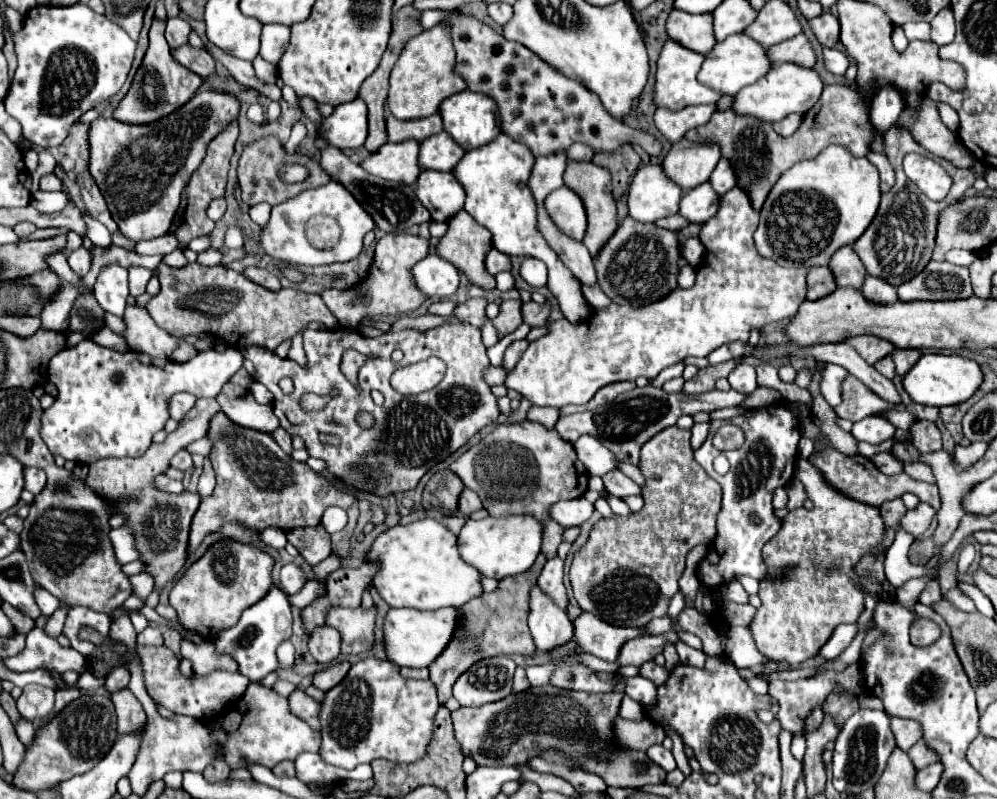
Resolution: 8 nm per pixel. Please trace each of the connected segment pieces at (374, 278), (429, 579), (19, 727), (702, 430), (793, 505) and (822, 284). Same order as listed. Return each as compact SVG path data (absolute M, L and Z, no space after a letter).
M386 234L376 244L374 266L370 268L370 276L362 284L354 286L352 290L344 290L344 292L324 290L320 296L344 328L358 328L360 320L368 314L382 314L382 316L390 314L392 316L392 314L404 314L404 312L416 310L424 300L428 300L428 296L424 296L416 288L416 282L412 278L412 266L428 256L428 246L430 242L420 236Z
M424 518L408 526L392 526L376 538L370 550L370 560L380 560L382 564L382 570L374 576L374 588L378 588L382 598L396 608L458 608L472 598L480 598L480 572L460 558L456 540L456 534L432 518Z
M21 717L21 719L14 724L14 727L23 744L28 745L33 742L35 729L31 721Z
M708 422L706 424L694 424L692 426L692 448L700 448L702 442L706 440L708 436Z
M790 480L790 484L788 484L786 490L788 490L788 504L786 504L786 508L788 510L800 508L802 502L806 500L806 492L802 488L802 482L800 480Z
M810 268L808 272L808 300L820 300L832 294L838 288L832 270L826 268Z

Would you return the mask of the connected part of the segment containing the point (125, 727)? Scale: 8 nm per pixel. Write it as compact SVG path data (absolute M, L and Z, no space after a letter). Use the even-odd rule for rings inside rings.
M124 688L122 692L112 694L112 702L118 714L118 736L140 734L146 726L146 714L136 696Z

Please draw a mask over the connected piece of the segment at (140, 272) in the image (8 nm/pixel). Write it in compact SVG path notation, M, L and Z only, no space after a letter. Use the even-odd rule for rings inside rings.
M142 266L128 268L129 295L136 298L136 296L144 294L146 282L150 280L150 276L152 276L152 272L146 270L146 268L142 268Z

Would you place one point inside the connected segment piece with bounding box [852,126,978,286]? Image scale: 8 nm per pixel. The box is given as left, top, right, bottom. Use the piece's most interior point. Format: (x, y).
(899, 243)

